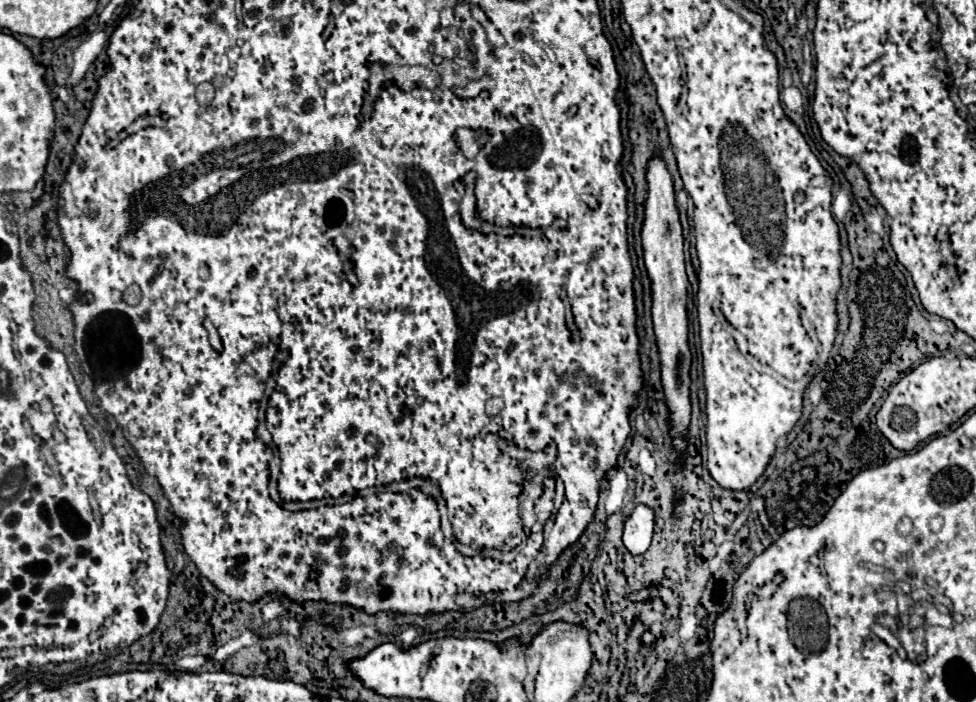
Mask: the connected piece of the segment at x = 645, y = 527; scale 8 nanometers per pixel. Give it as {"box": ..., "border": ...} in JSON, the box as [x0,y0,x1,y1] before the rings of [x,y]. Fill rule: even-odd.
{"box":[622,504,654,554],"border":[[[638,504],[632,516],[624,522],[622,542],[632,554],[644,554],[650,548],[654,534],[654,508]]]}

